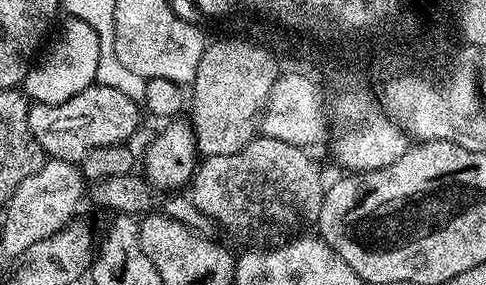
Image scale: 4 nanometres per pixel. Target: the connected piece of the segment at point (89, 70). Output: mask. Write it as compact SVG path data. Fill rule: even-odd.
M69 17L60 39L52 46L48 59L41 66L33 65L24 75L22 90L33 103L58 105L78 96L83 89L96 82L99 54L102 51L97 27L84 23L80 18Z

